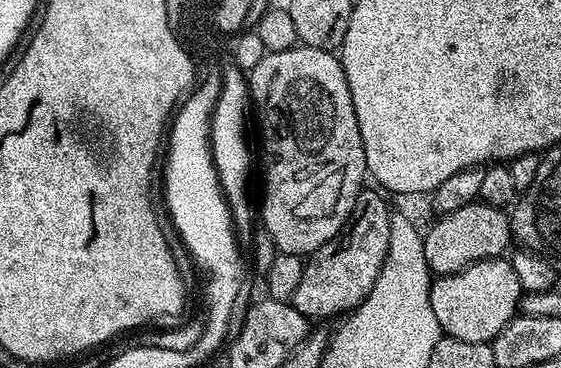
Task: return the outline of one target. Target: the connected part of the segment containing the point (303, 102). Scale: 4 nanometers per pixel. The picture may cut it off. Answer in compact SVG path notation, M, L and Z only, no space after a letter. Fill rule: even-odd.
M297 45L285 51L267 52L262 57L262 61L258 61L258 65L254 65L254 69L247 76L247 81L250 88L250 99L254 104L254 115L255 118L256 115L260 118L260 135L264 138L264 221L262 221L262 227L269 231L277 252L307 257L322 245L326 245L326 241L330 241L343 229L344 223L354 209L356 199L365 186L364 179L366 180L368 175L366 153L362 145L362 137L358 129L358 117L354 113L354 105L350 97L344 67L333 52Z

